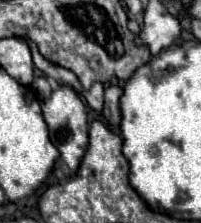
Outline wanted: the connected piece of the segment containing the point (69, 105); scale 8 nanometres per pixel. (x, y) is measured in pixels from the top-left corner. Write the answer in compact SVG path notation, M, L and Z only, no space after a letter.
M60 86L58 90L54 90L50 94L50 98L42 100L42 112L44 112L44 120L50 128L50 138L52 138L52 144L60 150L60 158L58 158L58 167L53 172L60 179L67 178L70 174L76 174L78 172L78 166L80 166L80 160L82 156L86 154L86 146L88 146L88 116L86 116L86 110L84 110L84 104L82 100L78 98L78 94L68 88L68 86Z

